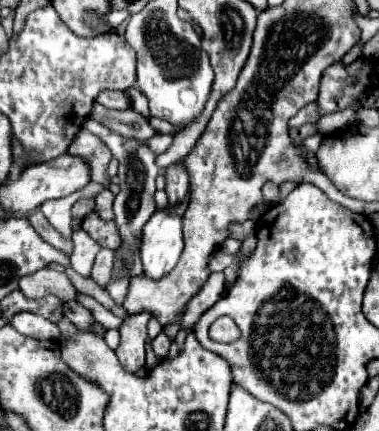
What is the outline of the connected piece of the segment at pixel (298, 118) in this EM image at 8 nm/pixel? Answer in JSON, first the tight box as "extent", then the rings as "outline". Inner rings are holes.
{"extent":[290,102,320,126],"outline":[[[312,102],[312,104],[304,106],[296,116],[292,117],[292,120],[290,120],[290,126],[314,124],[318,118],[320,118],[320,114],[318,114],[318,106],[316,106],[316,102]]]}

